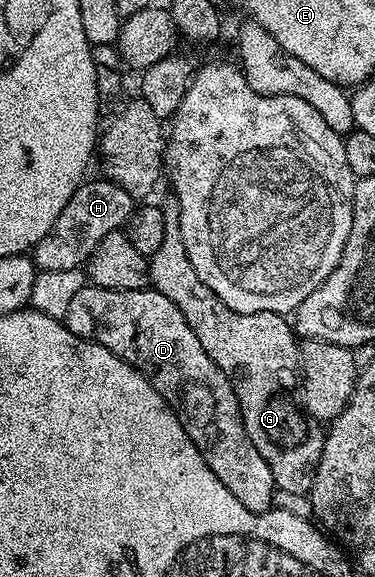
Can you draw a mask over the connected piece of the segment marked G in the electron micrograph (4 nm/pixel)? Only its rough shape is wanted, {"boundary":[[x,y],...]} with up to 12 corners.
{"boundary":[[180,211],[151,289],[228,371],[277,491],[307,495],[325,427],[298,401],[293,323],[226,308],[194,272]]}

